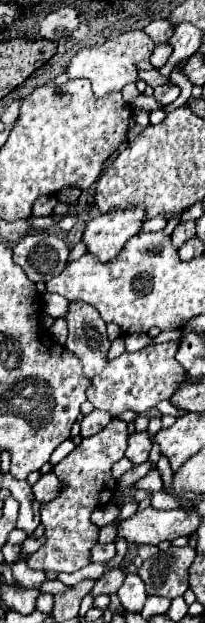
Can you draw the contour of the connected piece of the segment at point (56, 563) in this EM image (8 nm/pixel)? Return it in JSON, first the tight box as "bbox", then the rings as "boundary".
{"bbox":[28,419,126,573],"boundary":[[[112,419],[100,433],[82,439],[82,443],[64,461],[54,465],[54,473],[60,477],[62,491],[56,499],[40,507],[40,519],[46,527],[48,539],[36,553],[30,555],[28,565],[32,569],[74,573],[90,563],[90,549],[98,543],[98,527],[90,521],[90,515],[100,503],[108,503],[112,491],[116,491],[116,481],[110,473],[110,467],[124,457],[126,439],[126,423]]]}

